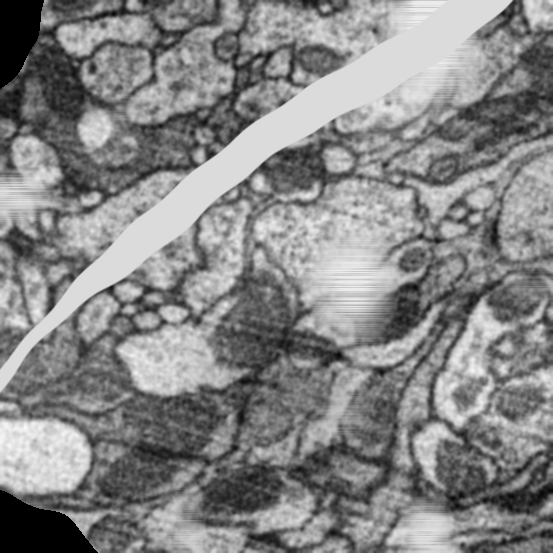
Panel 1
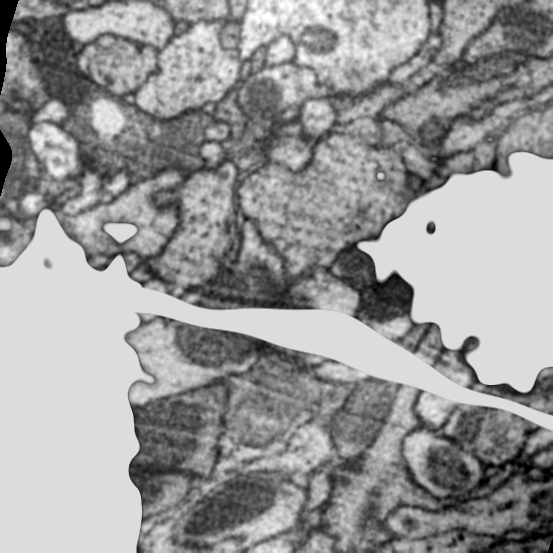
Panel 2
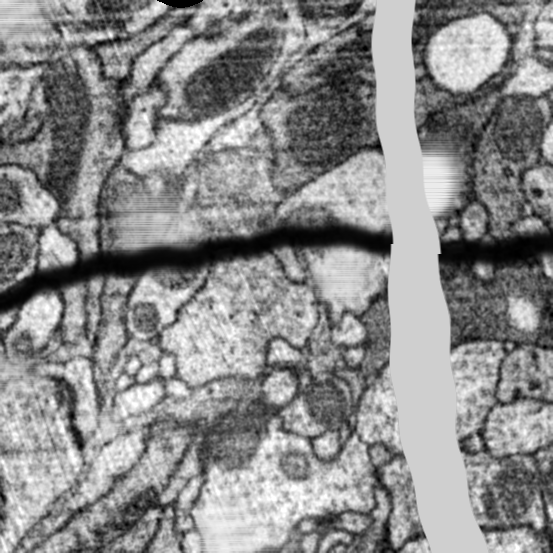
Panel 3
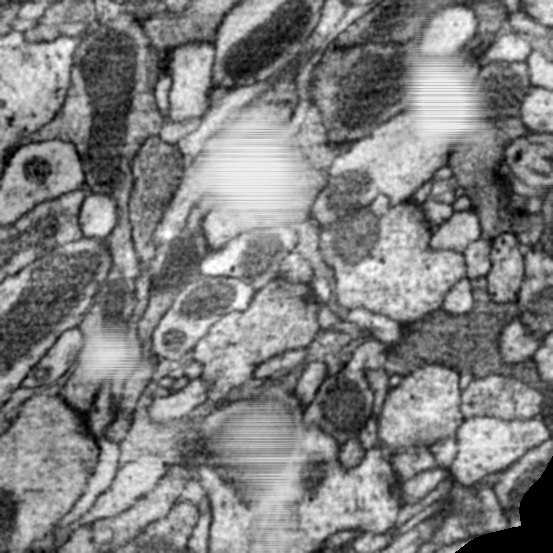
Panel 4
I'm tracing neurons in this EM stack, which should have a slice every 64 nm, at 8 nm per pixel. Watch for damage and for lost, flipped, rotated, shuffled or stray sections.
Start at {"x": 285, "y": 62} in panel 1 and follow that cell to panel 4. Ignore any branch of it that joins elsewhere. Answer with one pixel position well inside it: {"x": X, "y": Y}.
{"x": 351, "y": 455}

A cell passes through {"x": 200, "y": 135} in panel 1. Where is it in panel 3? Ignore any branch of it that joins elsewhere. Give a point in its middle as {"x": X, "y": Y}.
{"x": 354, "y": 357}

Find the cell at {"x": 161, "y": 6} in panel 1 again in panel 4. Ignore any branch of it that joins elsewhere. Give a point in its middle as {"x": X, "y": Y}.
{"x": 474, "y": 513}

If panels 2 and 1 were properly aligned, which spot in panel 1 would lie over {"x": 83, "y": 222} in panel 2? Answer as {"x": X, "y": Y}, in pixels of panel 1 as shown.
{"x": 63, "y": 231}

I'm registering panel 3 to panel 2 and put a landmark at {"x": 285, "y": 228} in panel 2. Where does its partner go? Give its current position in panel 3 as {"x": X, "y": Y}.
{"x": 265, "y": 280}

